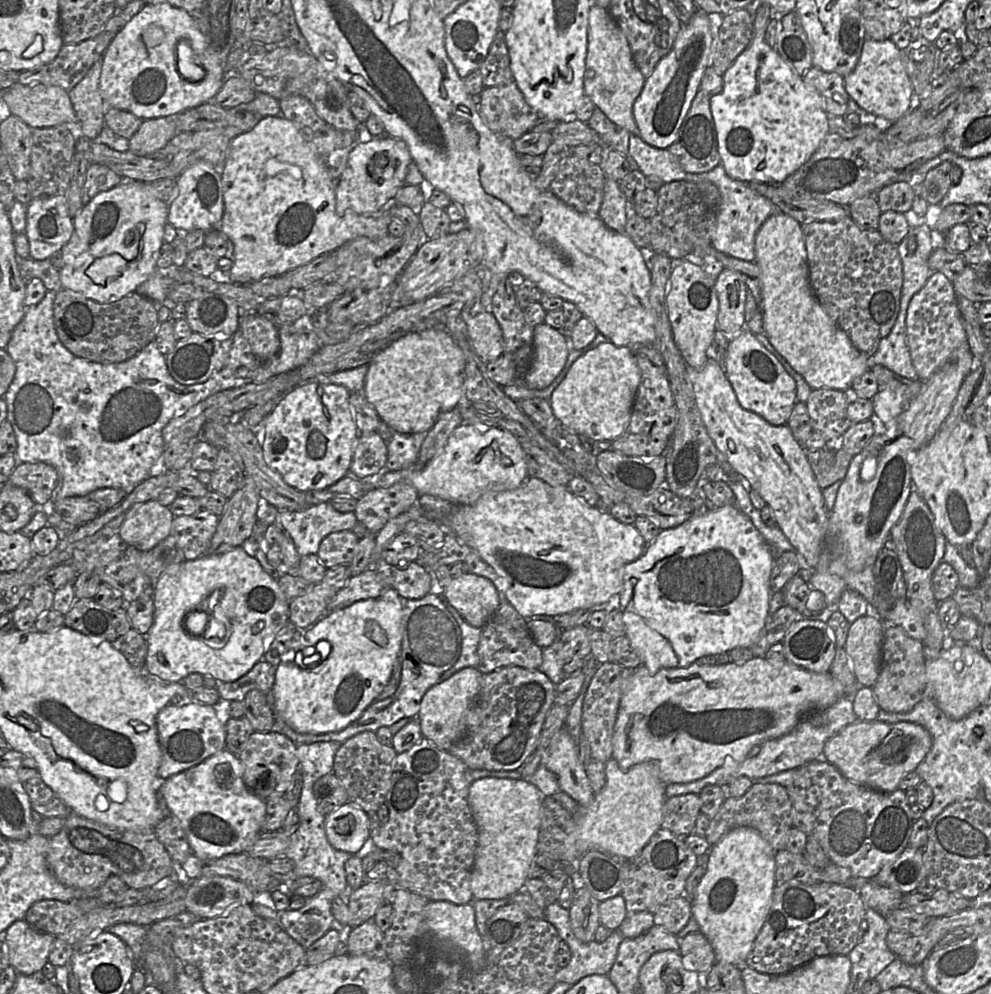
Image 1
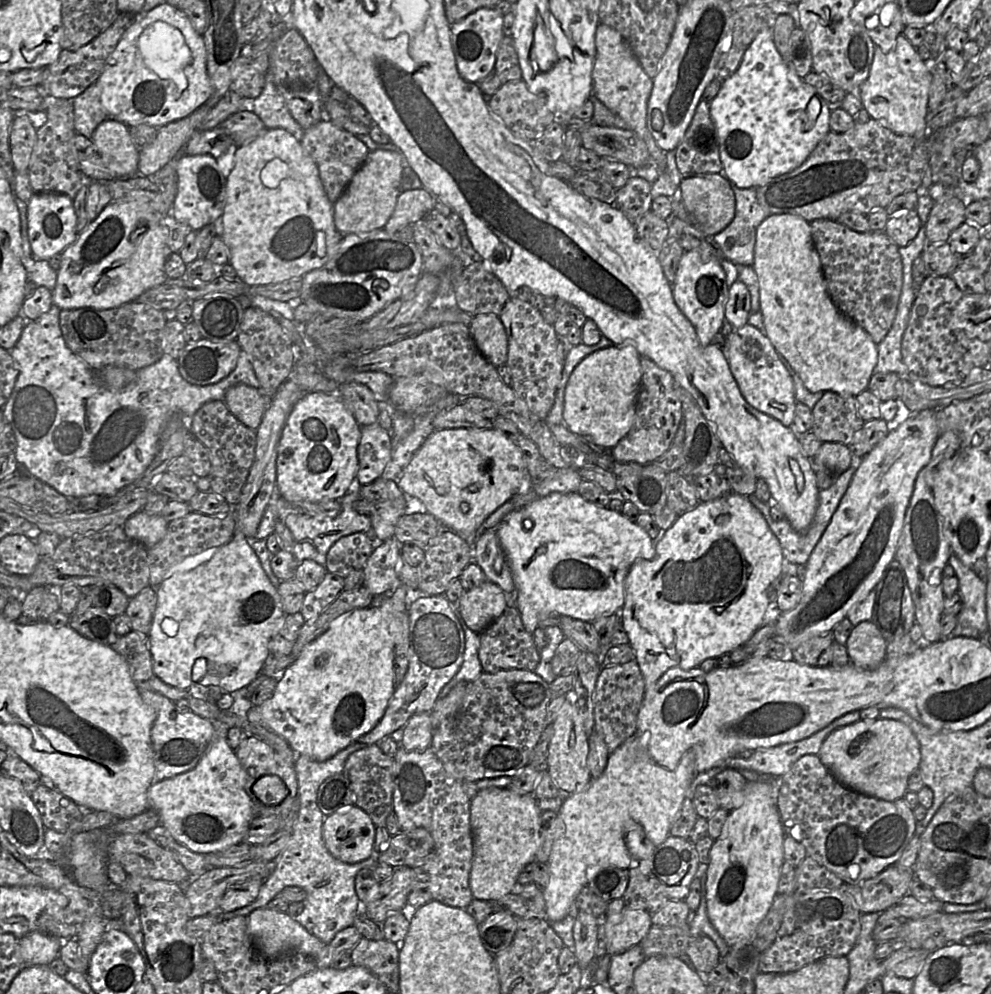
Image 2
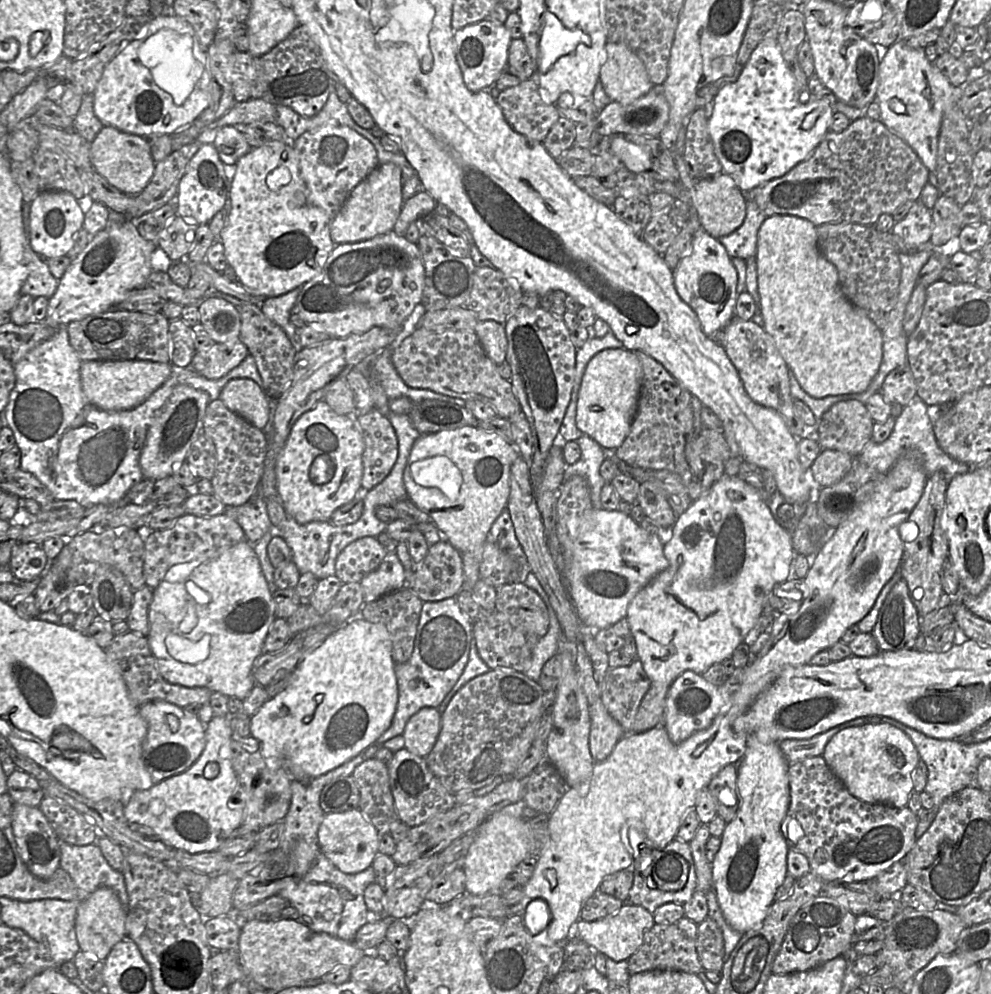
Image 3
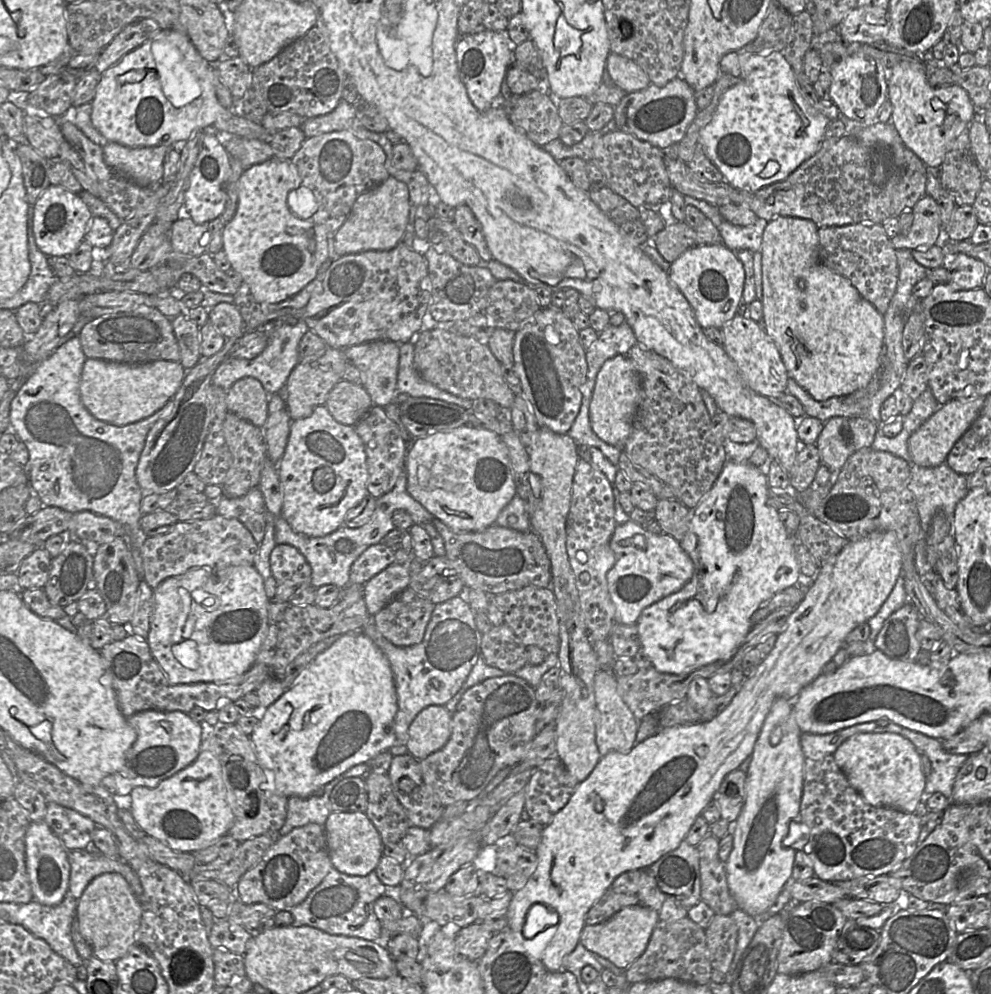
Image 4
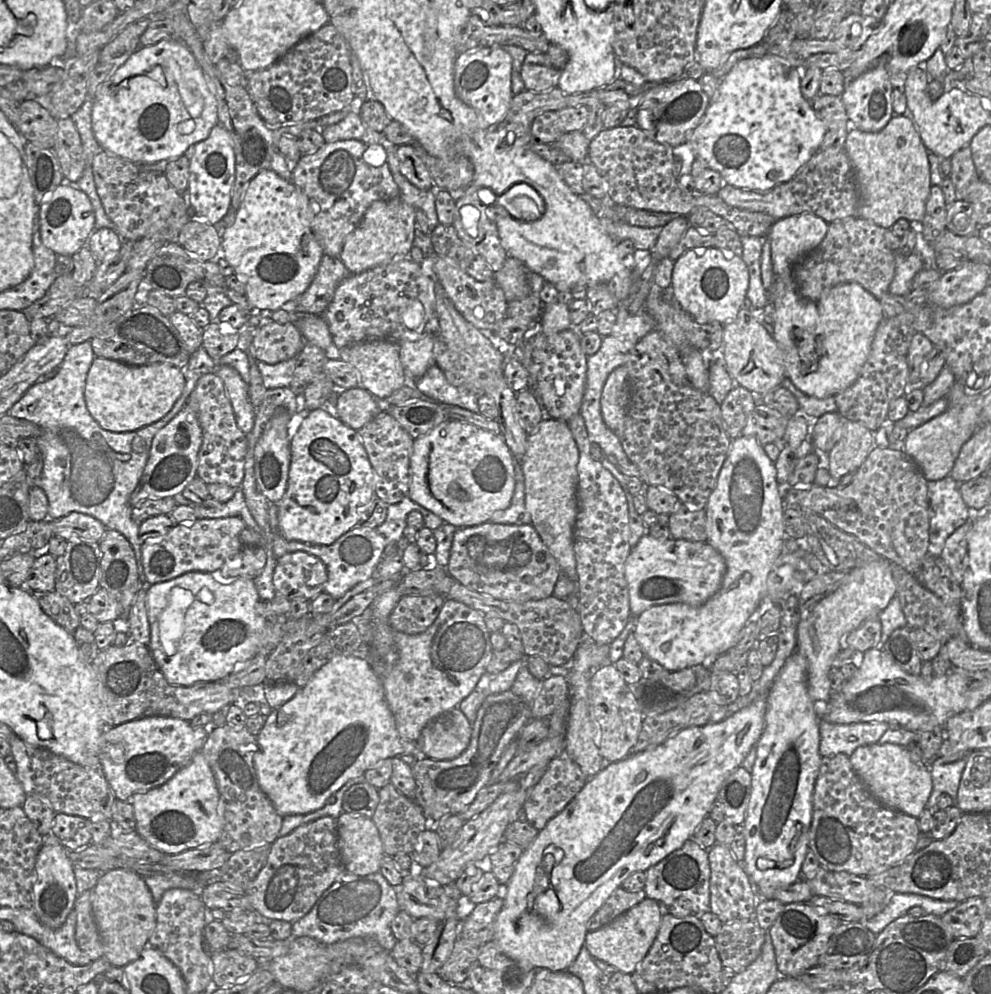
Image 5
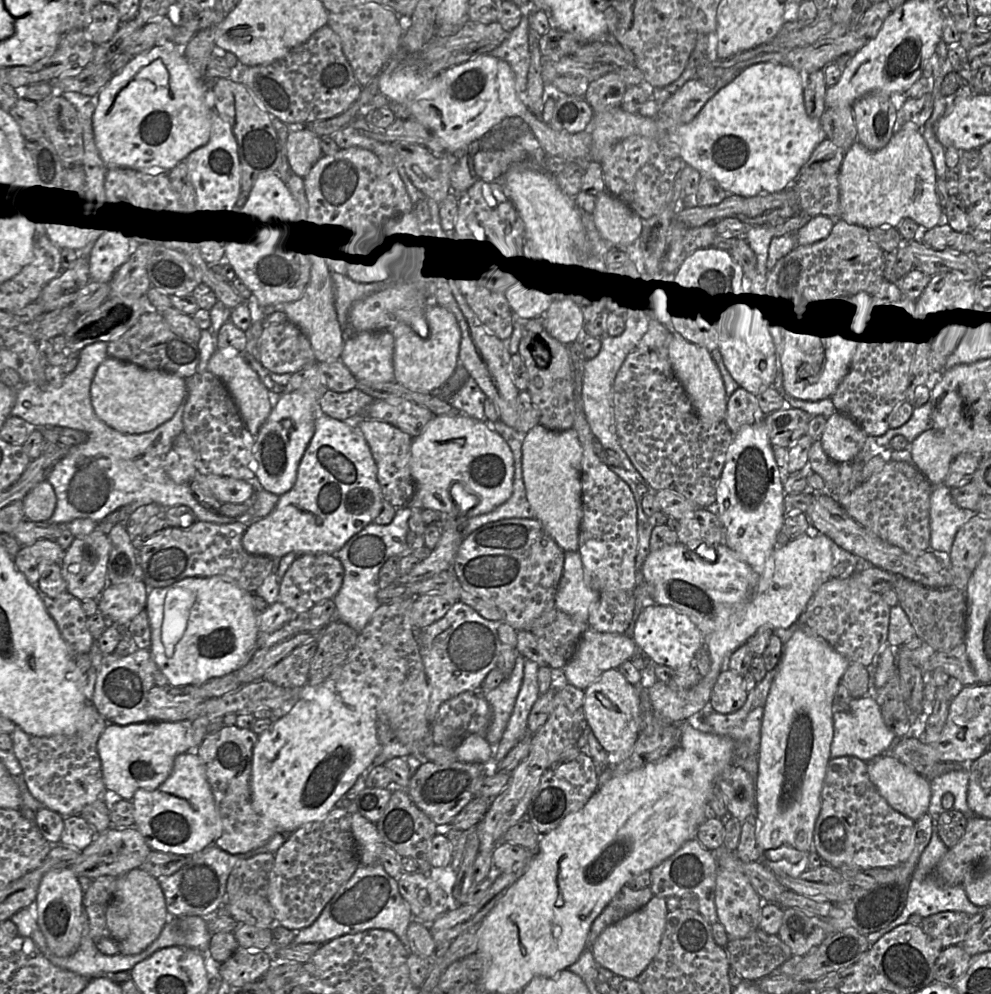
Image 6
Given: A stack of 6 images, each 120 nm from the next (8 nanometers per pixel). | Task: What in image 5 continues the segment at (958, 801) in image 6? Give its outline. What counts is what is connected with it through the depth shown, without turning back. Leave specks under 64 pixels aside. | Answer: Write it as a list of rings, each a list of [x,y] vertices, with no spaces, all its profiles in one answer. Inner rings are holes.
[[[965,759],[947,764],[932,763],[929,766],[932,790],[926,804],[927,809],[930,811],[938,810],[935,807],[941,794],[949,795],[953,805],[956,806],[957,791],[964,767]]]

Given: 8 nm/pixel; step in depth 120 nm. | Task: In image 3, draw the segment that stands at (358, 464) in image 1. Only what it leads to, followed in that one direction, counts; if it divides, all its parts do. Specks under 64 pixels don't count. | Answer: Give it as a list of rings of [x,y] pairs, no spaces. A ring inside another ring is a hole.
[[[375,408],[356,414],[356,424],[364,442],[361,486],[368,491],[391,471],[398,455],[398,441],[389,419]]]

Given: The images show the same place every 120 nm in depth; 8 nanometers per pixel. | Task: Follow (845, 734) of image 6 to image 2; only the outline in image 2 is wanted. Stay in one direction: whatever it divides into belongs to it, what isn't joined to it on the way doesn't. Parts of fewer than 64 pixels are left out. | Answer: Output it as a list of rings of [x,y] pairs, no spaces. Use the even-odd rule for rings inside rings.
[[[852,711],[835,719],[828,726],[805,739],[796,742],[781,744],[768,749],[758,749],[754,751],[752,756],[748,759],[744,759],[739,756],[730,758],[725,762],[725,765],[721,765],[720,767],[714,767],[706,772],[697,774],[691,783],[690,792],[694,792],[694,790],[696,790],[696,788],[700,785],[708,784],[718,773],[720,773],[725,768],[732,768],[736,770],[751,770],[762,775],[780,778],[784,774],[786,774],[801,757],[809,754],[818,755],[824,740],[831,732],[833,732],[839,727],[857,722],[860,719],[860,712]]]

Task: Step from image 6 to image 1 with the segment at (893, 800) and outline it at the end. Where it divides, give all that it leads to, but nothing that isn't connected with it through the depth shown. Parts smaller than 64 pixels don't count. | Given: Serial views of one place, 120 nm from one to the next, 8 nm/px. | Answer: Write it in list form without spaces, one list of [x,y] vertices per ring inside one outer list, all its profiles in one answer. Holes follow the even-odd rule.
[[[857,720],[831,737],[824,746],[823,756],[848,780],[859,785],[893,792],[900,779],[914,771],[932,745],[931,734],[913,722],[886,723],[878,720]]]

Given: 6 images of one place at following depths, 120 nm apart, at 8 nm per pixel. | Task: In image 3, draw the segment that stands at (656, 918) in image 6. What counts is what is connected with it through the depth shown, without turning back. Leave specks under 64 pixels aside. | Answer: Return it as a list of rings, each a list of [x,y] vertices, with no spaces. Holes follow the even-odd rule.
[[[624,902],[616,912],[601,920],[578,920],[578,936],[595,951],[602,952],[614,961],[628,960],[642,945],[646,934],[655,924],[653,913],[642,906]]]

